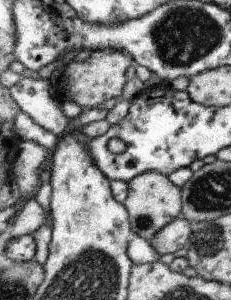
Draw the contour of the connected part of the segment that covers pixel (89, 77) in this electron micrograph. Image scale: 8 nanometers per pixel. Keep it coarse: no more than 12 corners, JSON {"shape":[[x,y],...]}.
{"shape":[[94,51],[67,63],[56,84],[83,110],[122,96],[128,68],[124,51]]}

